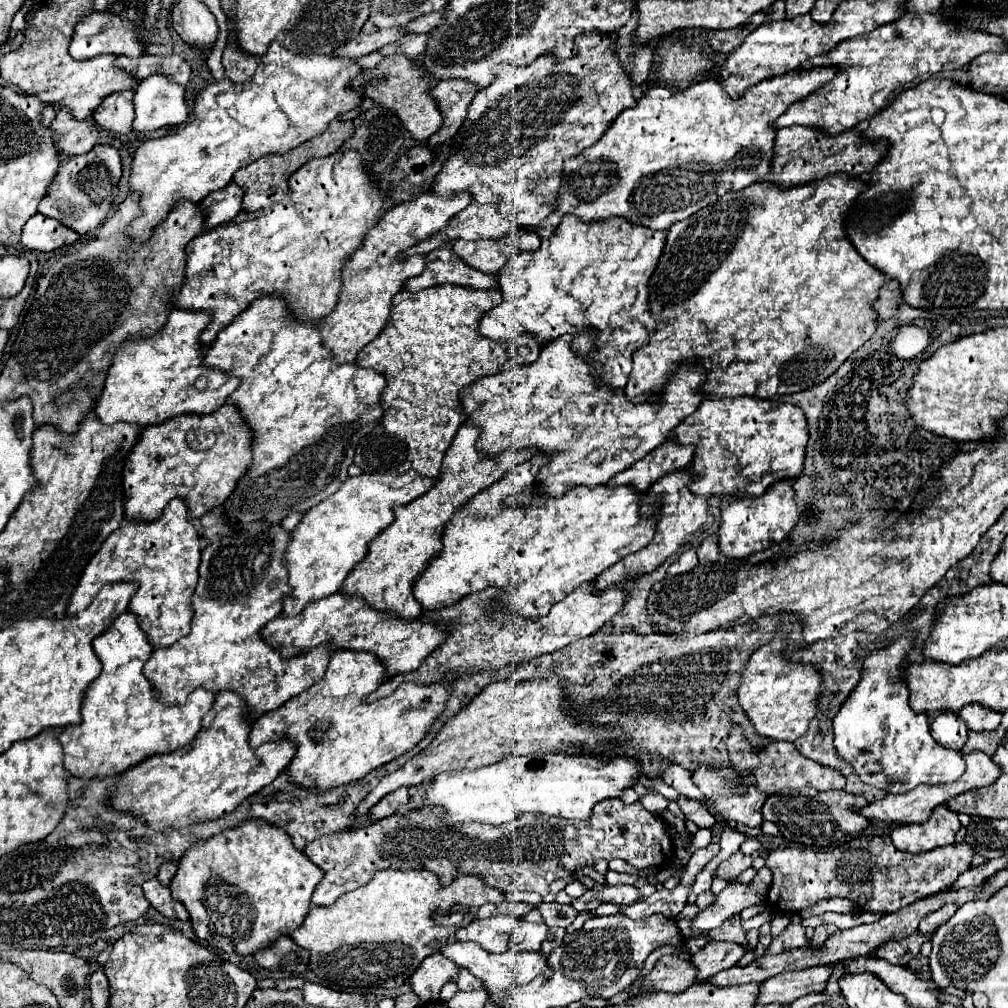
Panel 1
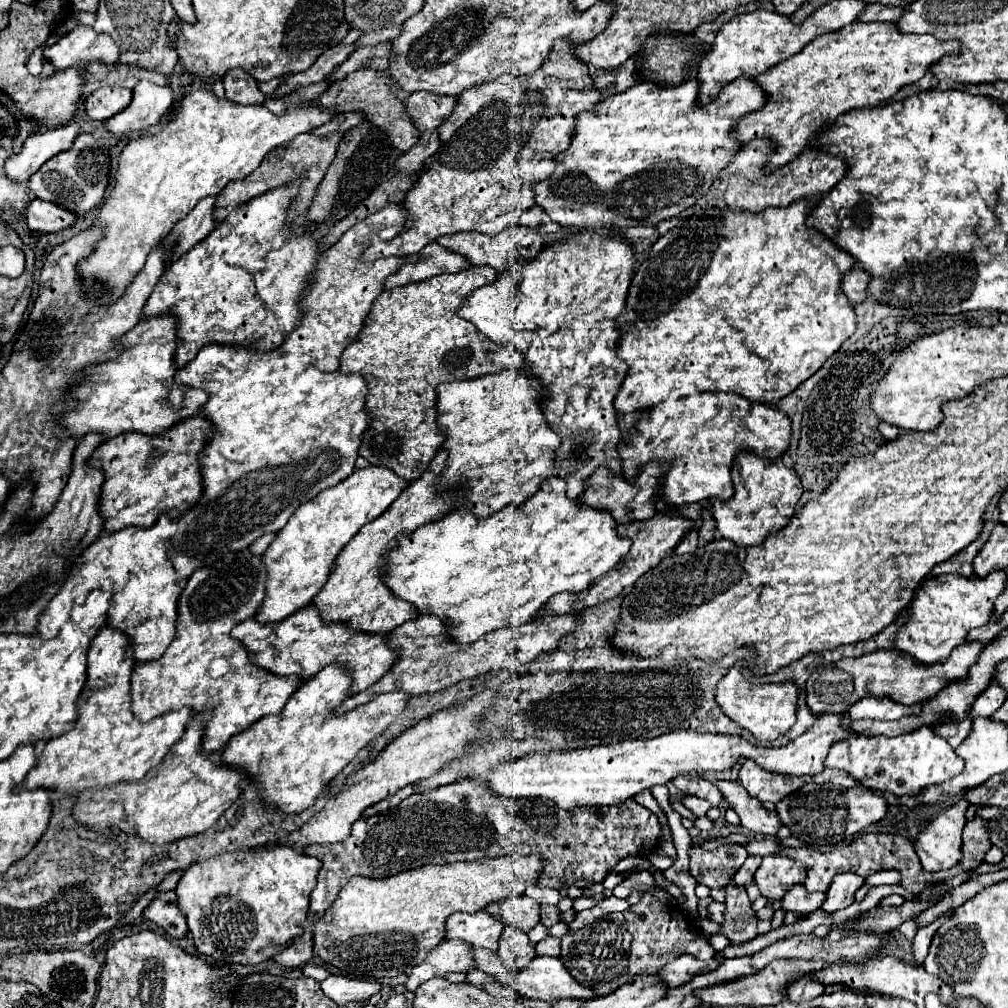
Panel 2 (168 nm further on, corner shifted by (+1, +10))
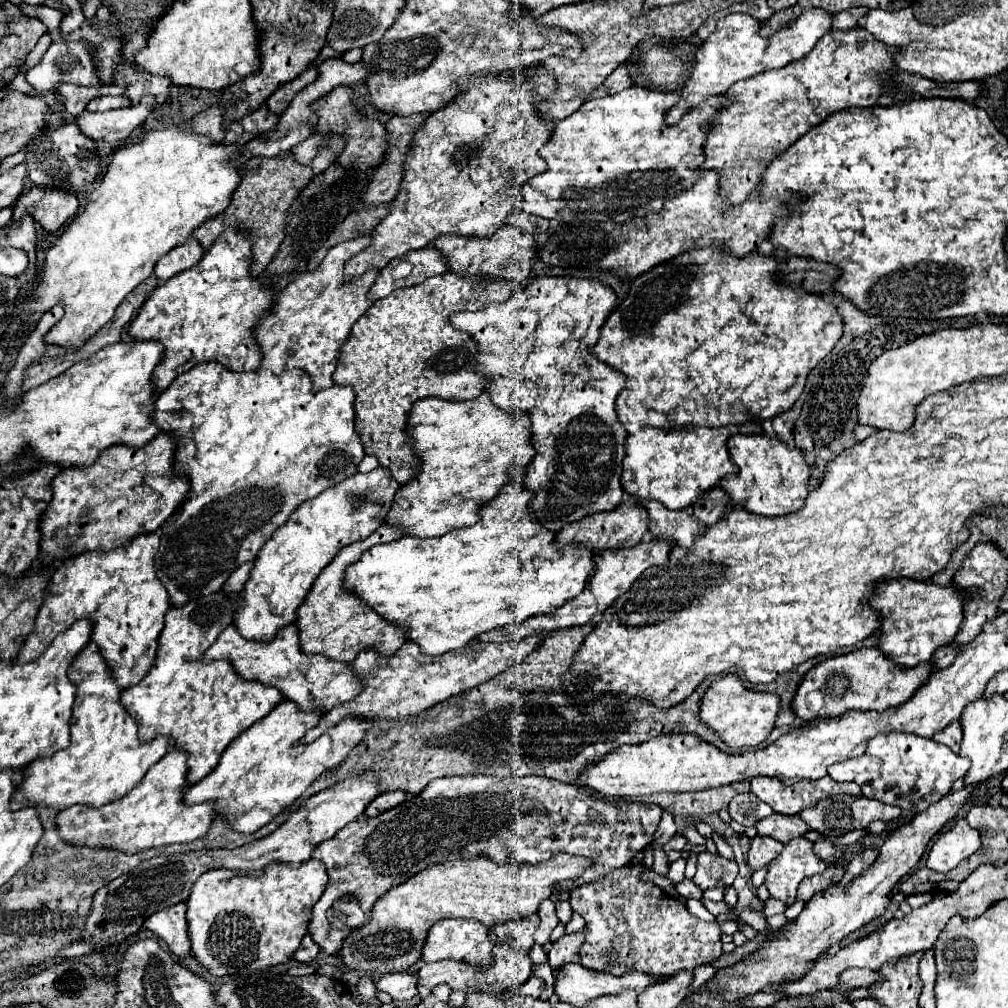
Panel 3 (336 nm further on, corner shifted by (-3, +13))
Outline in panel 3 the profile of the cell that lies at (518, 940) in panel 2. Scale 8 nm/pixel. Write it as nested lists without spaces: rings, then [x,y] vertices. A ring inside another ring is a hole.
[[[498,943],[496,951],[494,951],[494,959],[488,967],[474,967],[472,963],[460,963],[456,959],[442,959],[436,963],[422,963],[422,967],[418,969],[416,975],[418,975],[418,995],[420,997],[428,997],[438,983],[448,983],[452,989],[460,989],[464,993],[506,991],[506,989],[522,985],[532,975],[532,959],[528,953],[514,951],[510,943],[504,943],[504,945]]]

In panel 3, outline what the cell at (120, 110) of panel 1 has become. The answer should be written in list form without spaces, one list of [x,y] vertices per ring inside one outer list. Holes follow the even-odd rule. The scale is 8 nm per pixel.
[[[106,95],[106,97],[96,97],[88,103],[88,111],[108,111],[108,109],[120,109],[120,107],[128,107],[130,99],[126,95]]]

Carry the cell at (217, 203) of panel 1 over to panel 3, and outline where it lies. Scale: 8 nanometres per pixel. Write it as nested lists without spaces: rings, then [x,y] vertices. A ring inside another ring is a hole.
[[[190,237],[190,239],[186,239],[184,245],[178,245],[172,251],[168,251],[164,257],[160,257],[156,267],[154,267],[154,273],[160,281],[166,281],[176,273],[194,267],[194,263],[202,255],[204,255],[204,247],[200,245],[200,241]]]

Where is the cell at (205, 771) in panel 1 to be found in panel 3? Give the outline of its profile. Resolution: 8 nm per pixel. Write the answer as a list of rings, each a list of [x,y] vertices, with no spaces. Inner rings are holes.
[[[170,749],[154,767],[148,769],[148,775],[138,787],[126,793],[122,799],[106,803],[102,807],[72,805],[58,813],[56,823],[62,839],[66,843],[90,845],[90,847],[112,847],[126,853],[136,853],[150,847],[162,847],[170,843],[192,843],[206,835],[216,809],[214,801],[188,805],[184,803],[184,793],[188,791],[188,753]]]

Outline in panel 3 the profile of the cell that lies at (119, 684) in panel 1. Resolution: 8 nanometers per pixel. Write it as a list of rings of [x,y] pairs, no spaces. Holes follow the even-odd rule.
[[[92,641],[74,661],[74,683],[78,683],[78,699],[74,701],[70,723],[70,747],[48,759],[32,761],[26,767],[24,779],[12,799],[14,809],[48,805],[62,811],[76,803],[102,807],[140,785],[146,771],[172,749],[172,739],[166,735],[158,735],[146,743],[138,739],[136,721],[120,703],[120,687],[114,673]]]

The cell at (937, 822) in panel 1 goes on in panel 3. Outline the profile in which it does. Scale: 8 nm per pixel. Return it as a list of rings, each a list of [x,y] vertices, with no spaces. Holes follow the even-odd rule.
[[[958,819],[948,831],[940,833],[934,841],[926,865],[934,871],[948,873],[954,869],[962,859],[970,857],[980,849],[980,835],[972,829],[966,819]]]

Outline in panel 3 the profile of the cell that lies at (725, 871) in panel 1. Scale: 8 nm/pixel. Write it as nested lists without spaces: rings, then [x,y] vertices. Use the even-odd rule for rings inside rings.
[[[702,851],[698,853],[698,867],[692,881],[700,889],[728,887],[736,879],[736,873],[738,873],[738,865],[734,859],[726,859],[718,853]]]

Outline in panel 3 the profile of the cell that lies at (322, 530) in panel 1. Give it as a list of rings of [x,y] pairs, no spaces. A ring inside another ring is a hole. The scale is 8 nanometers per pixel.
[[[376,467],[370,473],[356,473],[338,483],[338,487],[330,487],[330,491],[302,503],[290,523],[274,531],[262,551],[258,551],[250,579],[244,585],[242,609],[238,609],[238,615],[234,617],[234,625],[242,637],[270,641],[282,625],[294,623],[296,611],[318,579],[318,573],[342,547],[366,539],[382,521],[386,521],[386,513],[390,511],[398,489],[400,483],[394,481],[390,469]]]

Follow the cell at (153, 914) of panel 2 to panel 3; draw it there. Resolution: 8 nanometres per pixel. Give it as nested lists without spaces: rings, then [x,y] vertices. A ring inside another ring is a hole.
[[[178,903],[174,907],[166,907],[150,919],[144,921],[144,927],[154,931],[160,939],[164,939],[172,953],[188,955],[190,953],[190,937],[188,937],[188,923],[186,923],[186,903]]]

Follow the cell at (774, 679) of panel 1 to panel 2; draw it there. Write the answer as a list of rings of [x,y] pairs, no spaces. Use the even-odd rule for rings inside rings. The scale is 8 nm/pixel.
[[[738,662],[734,668],[728,670],[728,674],[718,682],[716,686],[716,700],[718,706],[724,710],[728,718],[732,718],[738,726],[746,728],[758,742],[770,742],[782,736],[786,730],[792,728],[796,722],[796,700],[798,700],[798,688],[794,682],[786,684],[768,684],[768,686],[756,686],[744,680],[742,664]]]

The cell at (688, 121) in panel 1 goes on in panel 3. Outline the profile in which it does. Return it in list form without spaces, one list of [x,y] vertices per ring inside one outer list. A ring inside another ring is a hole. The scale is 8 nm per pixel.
[[[630,87],[630,89],[624,89],[616,95],[606,95],[602,99],[590,99],[586,103],[582,103],[582,107],[578,111],[574,111],[572,115],[568,115],[566,119],[558,121],[554,125],[554,135],[550,137],[550,143],[546,143],[546,147],[542,147],[540,155],[544,157],[544,161],[548,163],[548,169],[542,173],[542,175],[536,175],[532,177],[530,181],[526,181],[520,189],[514,189],[512,193],[520,191],[522,197],[524,197],[524,205],[522,209],[530,215],[538,215],[538,217],[544,217],[544,219],[558,219],[558,221],[614,221],[614,223],[626,223],[634,217],[646,217],[646,215],[652,215],[652,213],[658,213],[662,211],[664,207],[664,201],[670,201],[674,197],[678,197],[678,193],[690,189],[700,177],[702,177],[702,163],[706,159],[704,155],[704,143],[710,135],[710,127],[712,127],[712,121],[714,117],[718,115],[718,111],[724,109],[724,97],[718,97],[718,99],[712,99],[712,101],[706,101],[702,105],[698,105],[698,109],[694,111],[688,111],[678,125],[666,125],[664,117],[666,113],[670,111],[670,107],[674,107],[678,103],[678,99],[682,97],[680,91],[670,91],[670,93],[660,93],[660,91],[652,91],[652,89],[646,89],[646,87]]]

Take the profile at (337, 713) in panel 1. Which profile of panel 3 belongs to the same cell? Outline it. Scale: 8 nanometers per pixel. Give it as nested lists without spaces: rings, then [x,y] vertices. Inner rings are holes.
[[[282,701],[280,705],[274,707],[274,711],[270,711],[270,715],[266,719],[262,719],[262,721],[254,723],[252,727],[248,727],[246,731],[242,731],[242,735],[238,735],[226,747],[226,751],[220,757],[218,767],[210,775],[206,775],[202,781],[194,783],[188,789],[188,795],[184,795],[186,803],[202,803],[202,801],[214,799],[216,813],[224,815],[232,823],[232,829],[238,829],[240,833],[258,831],[260,827],[270,823],[278,813],[282,813],[286,807],[290,807],[324,771],[342,763],[346,759],[346,755],[364,739],[368,727],[370,727],[370,719],[348,715],[346,719],[342,719],[334,727],[330,727],[326,735],[318,737],[312,743],[302,743],[302,737],[306,735],[306,731],[312,729],[320,719],[322,719],[322,711],[318,711],[318,709],[304,711],[298,703]]]

